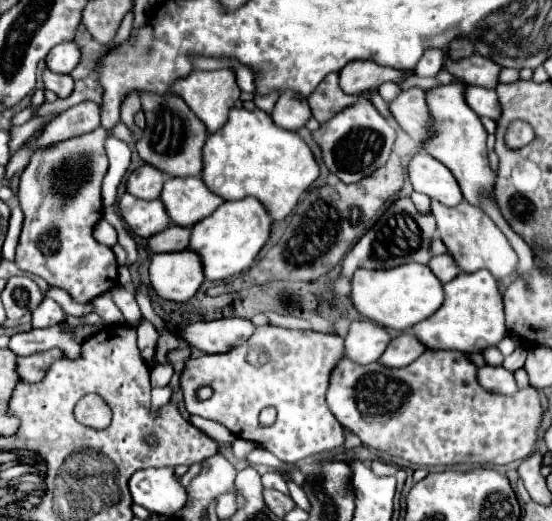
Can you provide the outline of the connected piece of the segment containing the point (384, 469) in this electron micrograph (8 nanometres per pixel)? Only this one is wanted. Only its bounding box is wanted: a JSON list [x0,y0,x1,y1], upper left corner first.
[372,460,406,502]

